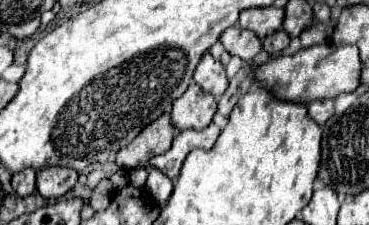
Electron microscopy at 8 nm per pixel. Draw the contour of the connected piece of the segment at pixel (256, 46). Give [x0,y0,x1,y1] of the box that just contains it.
[219,28,263,60]

